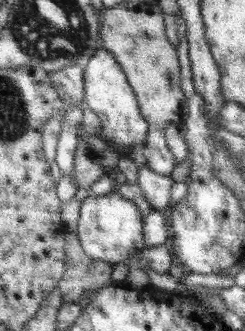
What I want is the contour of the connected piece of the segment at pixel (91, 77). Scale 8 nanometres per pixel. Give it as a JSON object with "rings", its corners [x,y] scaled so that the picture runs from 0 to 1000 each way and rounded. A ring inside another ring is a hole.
{"rings":[[[420,142],[396,160],[380,160],[380,172],[363,172],[339,208],[339,281],[347,281],[339,317],[380,341],[396,341],[412,366],[412,396],[404,396],[412,426],[437,426],[437,432],[453,426],[461,444],[510,462],[510,450],[535,450],[543,438],[567,438],[592,420],[600,366],[567,347],[543,269],[527,263],[461,160],[429,154]]]}

